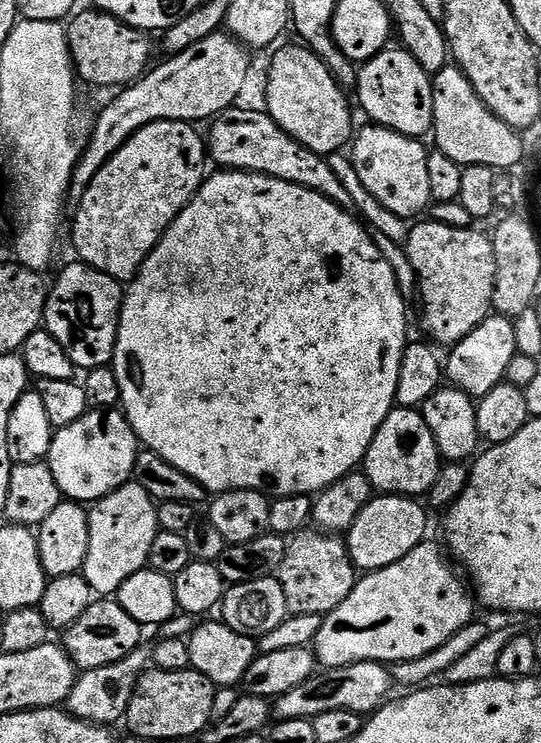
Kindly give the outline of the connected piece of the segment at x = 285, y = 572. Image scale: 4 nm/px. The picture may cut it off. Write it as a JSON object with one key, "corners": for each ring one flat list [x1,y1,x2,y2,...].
{"corners":[[305,530,291,537,287,541,287,545,286,558,281,562,278,569,278,579,286,594,288,611,291,615,318,614,325,617,342,602,346,602,350,590,354,590,356,585,358,569,352,563,352,559,348,557,347,543,339,535,329,534,323,530]]}

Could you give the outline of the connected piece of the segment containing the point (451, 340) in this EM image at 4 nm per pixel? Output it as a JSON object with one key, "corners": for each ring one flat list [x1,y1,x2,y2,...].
{"corners":[[431,218,413,224,416,225,408,232,406,251,416,271,418,301,420,300,421,306,424,307,424,328,433,336,431,339,437,345,457,344,459,340,466,338,466,334,476,332,489,319,489,317,487,318,488,312,493,311,492,299,496,289,494,246,491,239,487,235,483,236,482,233,476,232,475,227,455,228,439,224,438,221]]}

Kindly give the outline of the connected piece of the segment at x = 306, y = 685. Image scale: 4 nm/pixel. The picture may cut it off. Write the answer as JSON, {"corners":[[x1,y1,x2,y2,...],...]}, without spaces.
{"corners":[[374,660,329,668,302,682,302,686,294,686,294,690,286,690,286,694,275,697,272,714,276,720,312,720,318,714,330,714,330,710,350,710,367,718,384,707,391,688,394,688,391,671]]}

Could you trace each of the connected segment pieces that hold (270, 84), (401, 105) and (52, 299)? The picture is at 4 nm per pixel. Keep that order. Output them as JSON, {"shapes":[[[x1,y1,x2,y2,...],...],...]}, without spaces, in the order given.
{"shapes":[[[284,46,277,50,273,51,275,54,270,64,266,82,266,105,264,106,268,115,307,149,314,150,320,155,334,156,338,150,344,146,346,148,354,136,352,114,345,89,334,79,329,68,321,62,315,52,305,49,302,51,296,46]],[[385,47,359,69,354,95,360,99,360,108,373,124,406,134,424,138,433,131,434,94,432,76,403,47]],[[75,262,51,285,44,307,43,327,70,354,77,369,104,368,113,363,116,354,116,335,120,329,120,307,124,304,125,289,121,281,110,278,89,264]]]}

